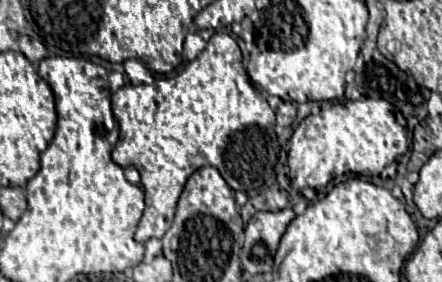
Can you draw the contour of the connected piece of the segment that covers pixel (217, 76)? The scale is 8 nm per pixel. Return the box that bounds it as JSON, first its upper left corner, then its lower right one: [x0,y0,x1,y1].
[111,34,279,242]

